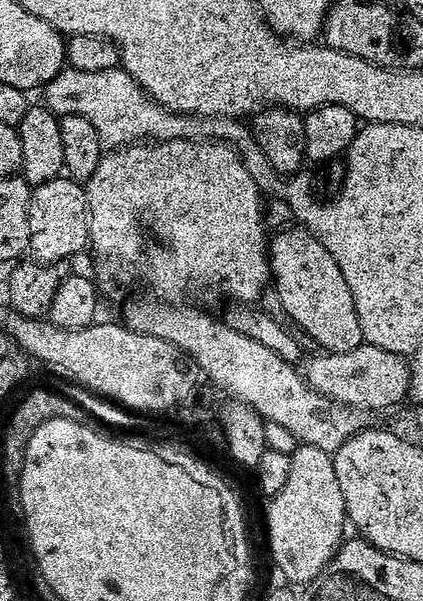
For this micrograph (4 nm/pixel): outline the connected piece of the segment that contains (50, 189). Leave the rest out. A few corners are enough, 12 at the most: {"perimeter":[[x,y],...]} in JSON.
{"perimeter":[[62,175],[35,186],[31,256],[71,262],[92,239],[88,191]]}

